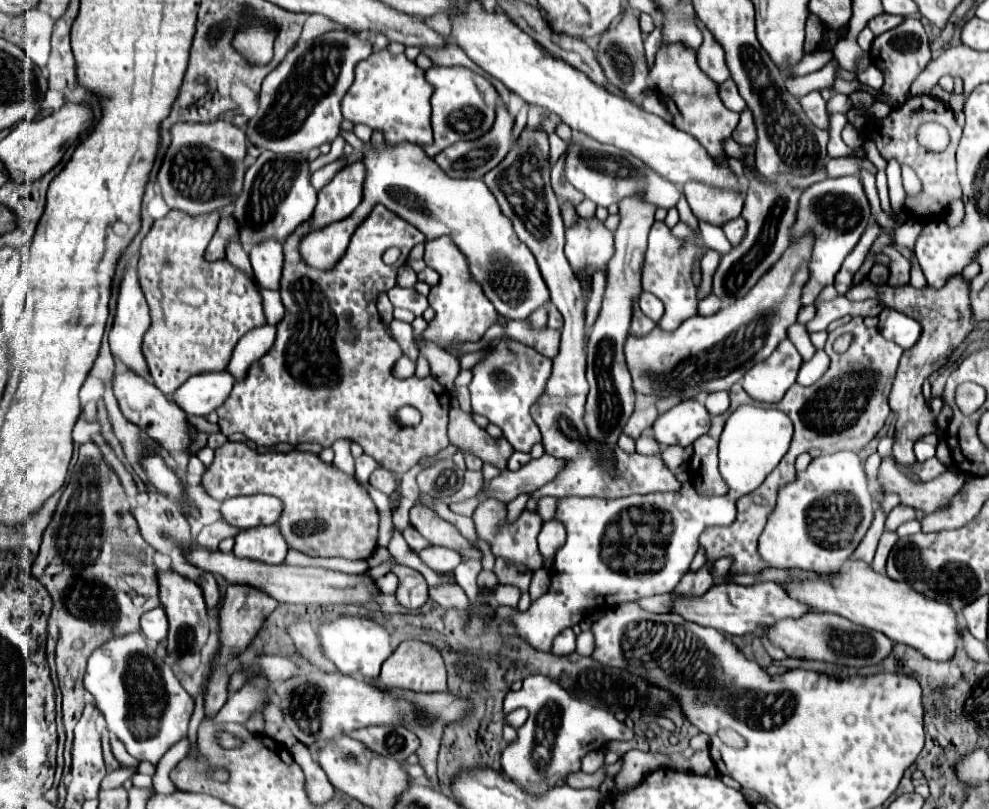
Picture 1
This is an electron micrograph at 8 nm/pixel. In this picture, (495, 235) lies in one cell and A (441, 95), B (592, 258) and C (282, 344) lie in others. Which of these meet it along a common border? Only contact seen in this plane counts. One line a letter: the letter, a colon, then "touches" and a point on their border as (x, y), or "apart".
A: touches (427, 153)
B: apart
C: touches (357, 225)

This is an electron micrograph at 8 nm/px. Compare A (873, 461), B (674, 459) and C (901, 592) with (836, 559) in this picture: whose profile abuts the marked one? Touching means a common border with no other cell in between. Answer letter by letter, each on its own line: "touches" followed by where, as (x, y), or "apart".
A: touches (866, 474)
B: apart
C: touches (837, 571)

